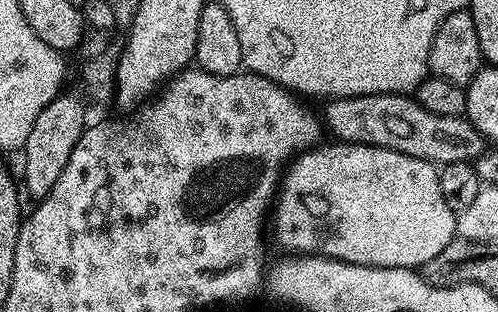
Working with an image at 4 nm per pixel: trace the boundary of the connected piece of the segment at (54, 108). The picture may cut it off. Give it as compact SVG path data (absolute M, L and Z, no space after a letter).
M60 93L48 107L41 109L41 113L37 113L37 121L33 121L33 125L29 129L29 137L21 149L21 156L23 155L21 187L26 194L28 191L33 197L32 200L35 201L45 198L49 193L49 189L53 189L53 185L57 185L57 177L61 177L61 169L65 169L65 161L69 161L69 153L73 153L73 145L77 145L85 126L82 101L75 95L67 94Z

